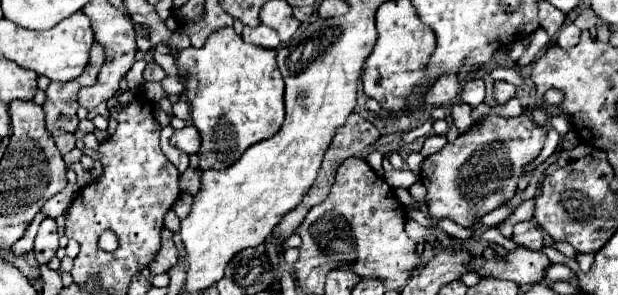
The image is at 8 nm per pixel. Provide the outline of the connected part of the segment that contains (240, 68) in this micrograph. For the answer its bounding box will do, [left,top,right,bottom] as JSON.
[176,28,284,170]

